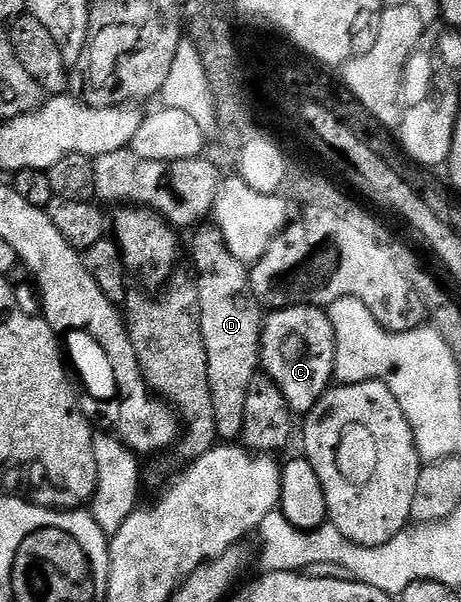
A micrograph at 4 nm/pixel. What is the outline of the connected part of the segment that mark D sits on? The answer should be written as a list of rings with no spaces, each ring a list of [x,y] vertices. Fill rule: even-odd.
[[[201,230],[192,232],[193,263],[197,266],[197,304],[203,345],[207,349],[207,377],[211,389],[213,420],[217,426],[218,440],[237,441],[241,438],[241,430],[245,424],[243,409],[247,403],[247,389],[259,373],[262,308],[249,293],[249,272],[246,264],[240,263],[225,248],[220,231]]]

